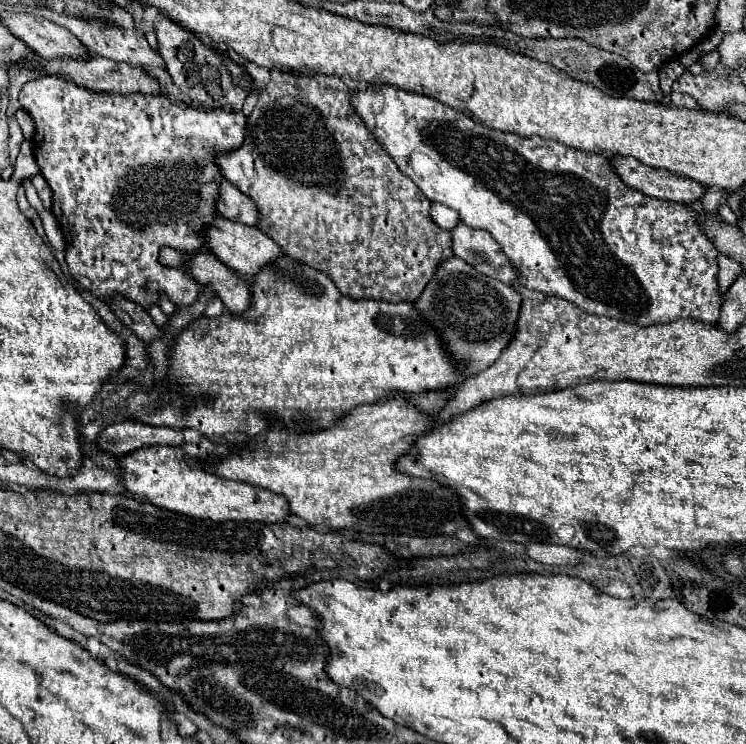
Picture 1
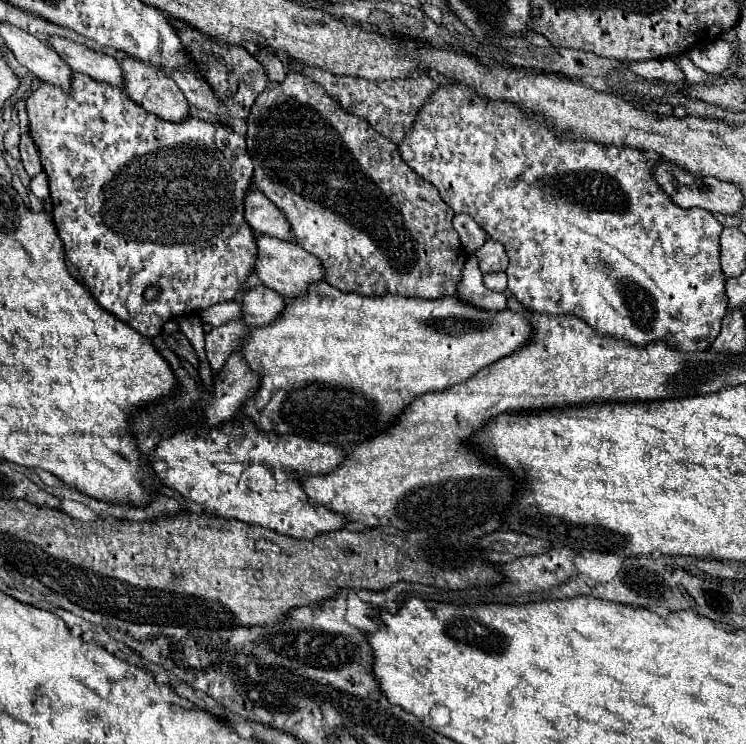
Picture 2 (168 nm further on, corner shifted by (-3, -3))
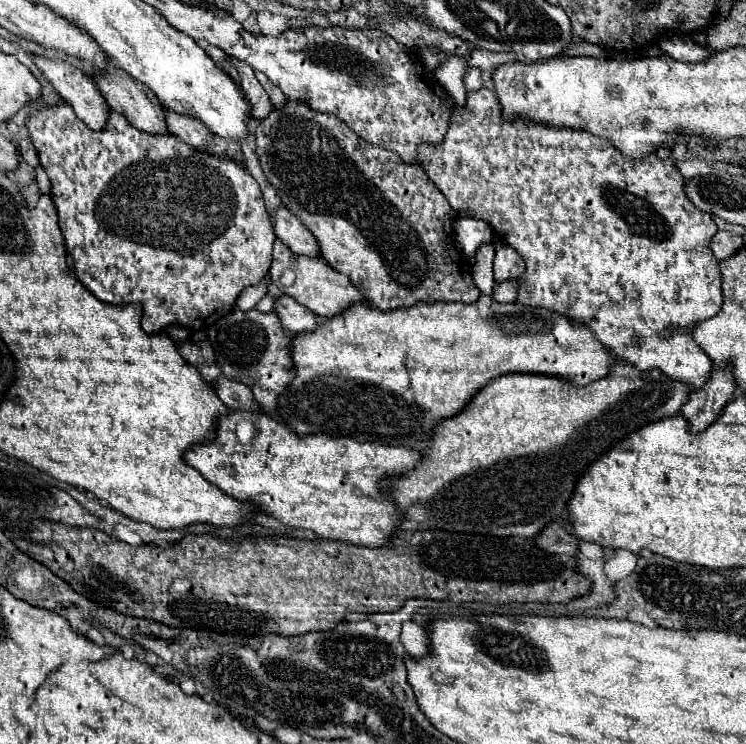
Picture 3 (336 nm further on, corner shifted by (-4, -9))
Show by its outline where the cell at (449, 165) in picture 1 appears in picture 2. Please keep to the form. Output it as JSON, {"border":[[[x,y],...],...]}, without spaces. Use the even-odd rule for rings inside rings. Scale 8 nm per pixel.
{"border":[[[443,84],[431,94],[431,100],[427,100],[427,104],[419,108],[411,130],[405,132],[405,138],[403,142],[397,144],[397,148],[403,162],[423,180],[429,180],[439,190],[441,200],[447,206],[451,206],[453,212],[457,214],[463,212],[471,216],[479,224],[479,228],[487,232],[489,238],[499,240],[507,248],[509,256],[509,268],[505,270],[509,278],[507,286],[523,306],[547,314],[575,314],[577,318],[589,322],[589,326],[593,326],[597,332],[629,340],[637,346],[645,346],[651,340],[665,340],[669,342],[669,346],[677,344],[677,348],[685,352],[697,352],[707,350],[719,336],[721,320],[727,310],[725,274],[719,264],[721,254],[719,236],[723,226],[715,220],[711,212],[705,212],[703,208],[685,210],[673,204],[669,196],[651,178],[651,166],[655,164],[655,158],[649,158],[633,148],[601,146],[587,140],[559,140],[545,120],[525,116],[519,108],[513,108],[511,104],[505,102],[483,102],[471,90],[453,84]]]}

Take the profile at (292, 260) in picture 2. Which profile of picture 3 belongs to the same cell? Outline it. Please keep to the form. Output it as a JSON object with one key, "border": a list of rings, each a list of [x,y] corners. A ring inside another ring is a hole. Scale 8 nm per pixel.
{"border":[[[276,240],[274,242],[274,258],[270,266],[270,278],[278,288],[292,296],[298,298],[298,302],[306,308],[310,308],[316,316],[322,318],[334,318],[342,314],[348,306],[364,302],[362,292],[350,282],[346,274],[336,272],[332,266],[328,266],[322,258],[308,258],[308,256],[296,256],[284,242]]]}

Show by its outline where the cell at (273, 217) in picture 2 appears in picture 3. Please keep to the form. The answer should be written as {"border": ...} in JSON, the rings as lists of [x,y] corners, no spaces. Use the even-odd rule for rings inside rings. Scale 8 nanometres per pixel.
{"border":[[[286,208],[276,210],[274,214],[274,232],[276,238],[286,242],[286,246],[294,252],[294,254],[304,254],[304,256],[320,256],[320,246],[314,238],[314,234],[310,234],[310,230]]]}

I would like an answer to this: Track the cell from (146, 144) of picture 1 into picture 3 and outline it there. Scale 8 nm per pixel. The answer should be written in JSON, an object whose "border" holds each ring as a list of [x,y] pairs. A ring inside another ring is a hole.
{"border":[[[68,104],[62,106],[52,106],[52,108],[42,108],[36,114],[30,116],[28,120],[28,130],[30,130],[30,138],[32,144],[38,150],[38,158],[42,168],[46,170],[50,182],[52,182],[52,190],[50,196],[56,204],[58,216],[60,216],[60,230],[64,234],[66,240],[66,250],[74,260],[74,272],[76,278],[102,302],[108,304],[130,304],[130,302],[142,302],[144,304],[144,316],[142,316],[142,328],[148,334],[156,334],[160,330],[164,330],[166,326],[184,326],[190,332],[202,332],[204,326],[214,324],[218,318],[222,318],[224,314],[228,314],[234,304],[236,298],[240,296],[240,292],[246,286],[258,284],[270,268],[272,262],[272,244],[276,240],[272,222],[270,222],[270,214],[266,212],[264,200],[262,200],[262,192],[258,188],[258,182],[236,162],[232,162],[230,158],[218,158],[212,154],[200,154],[192,148],[188,148],[180,138],[174,136],[154,136],[148,132],[140,132],[134,126],[130,126],[126,122],[126,118],[122,118],[116,112],[110,112],[110,120],[108,120],[108,128],[102,132],[92,132],[76,114]]]}

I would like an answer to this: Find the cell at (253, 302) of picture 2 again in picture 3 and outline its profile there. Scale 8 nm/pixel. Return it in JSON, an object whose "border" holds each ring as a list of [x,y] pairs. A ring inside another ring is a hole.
{"border":[[[280,296],[276,302],[276,312],[280,316],[280,322],[286,330],[290,330],[292,334],[300,334],[300,332],[312,332],[318,328],[320,318],[312,312],[306,310],[306,306],[298,304],[294,298],[290,296]]]}

